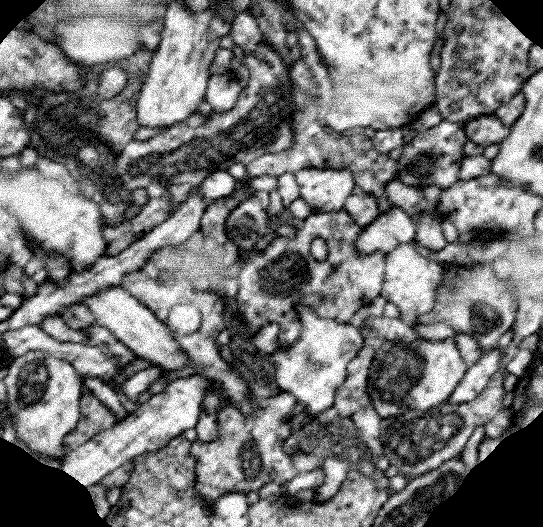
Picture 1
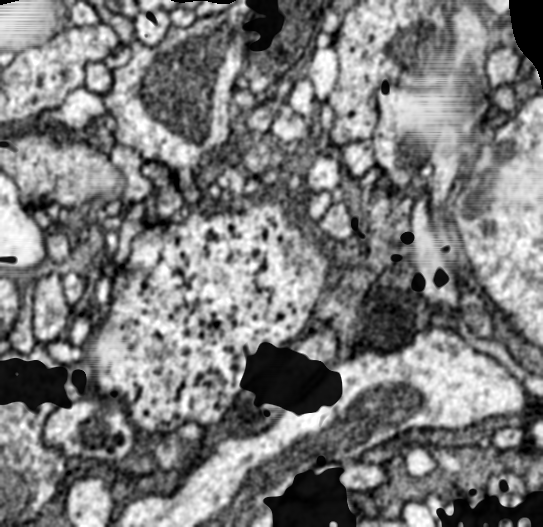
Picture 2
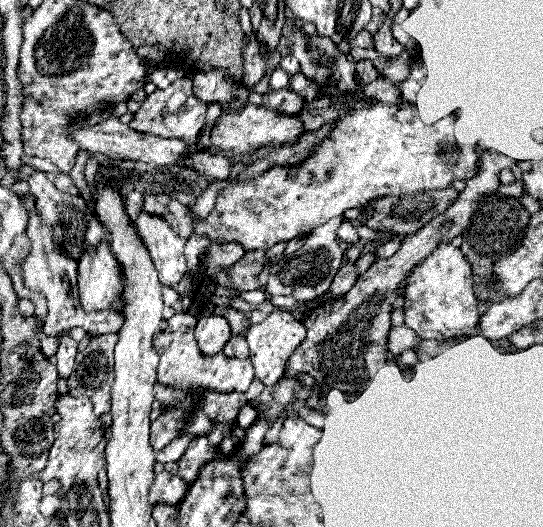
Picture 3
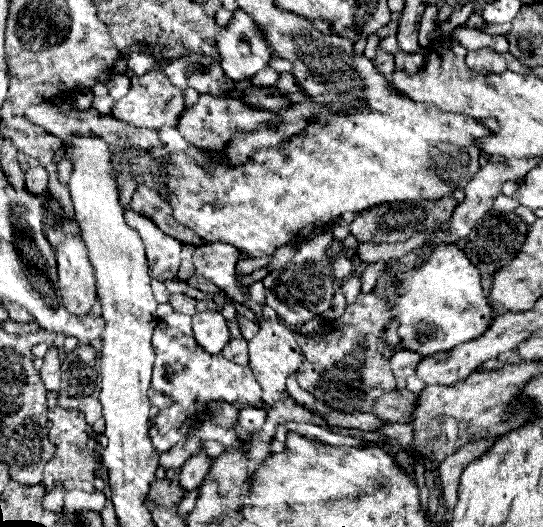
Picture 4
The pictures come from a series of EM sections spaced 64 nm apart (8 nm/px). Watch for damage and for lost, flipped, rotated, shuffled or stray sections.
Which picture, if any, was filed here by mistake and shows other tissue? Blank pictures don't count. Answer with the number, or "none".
2

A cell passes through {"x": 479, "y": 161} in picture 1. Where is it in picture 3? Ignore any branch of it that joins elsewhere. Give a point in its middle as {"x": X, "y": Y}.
{"x": 175, "y": 450}

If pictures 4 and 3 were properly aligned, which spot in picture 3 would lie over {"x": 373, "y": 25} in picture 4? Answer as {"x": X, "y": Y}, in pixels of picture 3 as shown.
{"x": 356, "y": 20}

